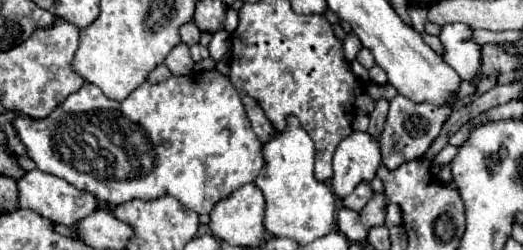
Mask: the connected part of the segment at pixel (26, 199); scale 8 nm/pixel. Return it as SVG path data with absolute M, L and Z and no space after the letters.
M27 171L23 181L17 181L17 187L19 187L19 207L33 209L35 213L39 213L41 217L47 217L53 223L75 225L81 219L99 211L99 207L101 207L101 201L93 193L81 191L81 189L69 185L67 181L63 181L55 175L43 173L43 171Z

